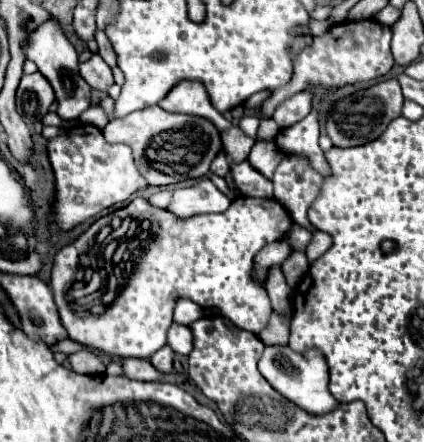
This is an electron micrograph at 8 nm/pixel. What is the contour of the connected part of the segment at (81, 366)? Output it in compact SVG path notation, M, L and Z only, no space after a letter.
M84 350L72 354L70 364L72 364L72 370L78 374L100 374L100 372L104 372L102 360L96 354L90 354Z

